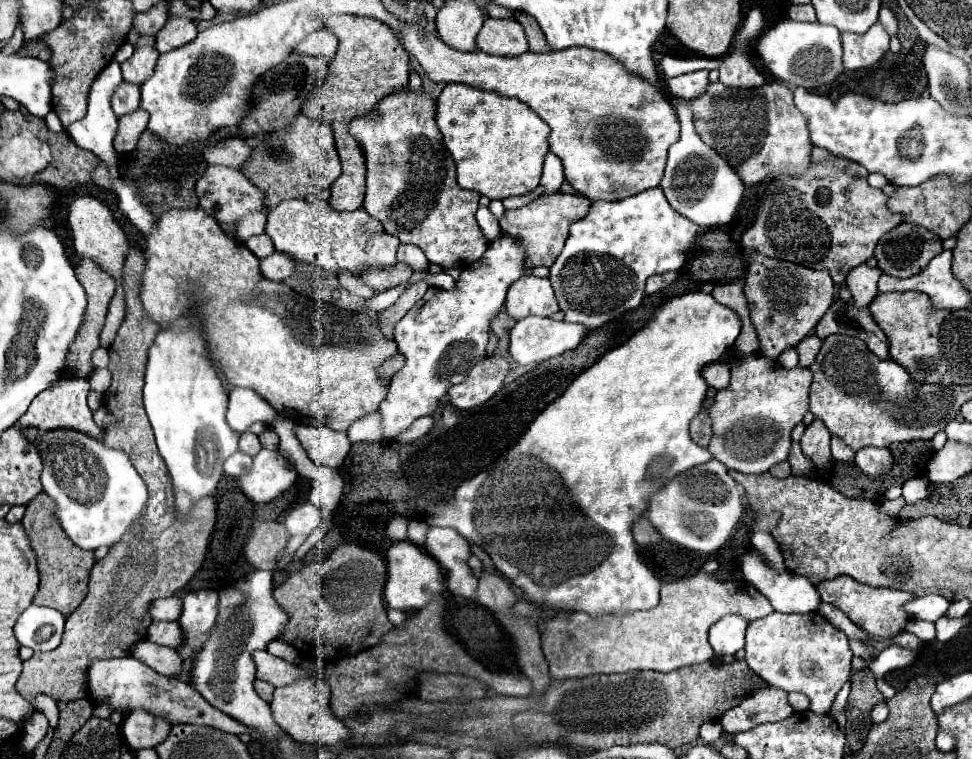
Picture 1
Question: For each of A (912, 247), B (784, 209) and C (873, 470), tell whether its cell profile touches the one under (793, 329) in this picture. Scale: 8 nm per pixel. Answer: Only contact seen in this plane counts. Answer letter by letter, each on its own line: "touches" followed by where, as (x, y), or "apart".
A: apart
B: touches (797, 264)
C: apart

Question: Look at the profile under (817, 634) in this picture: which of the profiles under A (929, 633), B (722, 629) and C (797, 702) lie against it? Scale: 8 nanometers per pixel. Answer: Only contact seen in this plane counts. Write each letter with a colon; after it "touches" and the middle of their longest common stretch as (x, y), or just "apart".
A: apart
B: touches (745, 635)
C: touches (803, 694)

